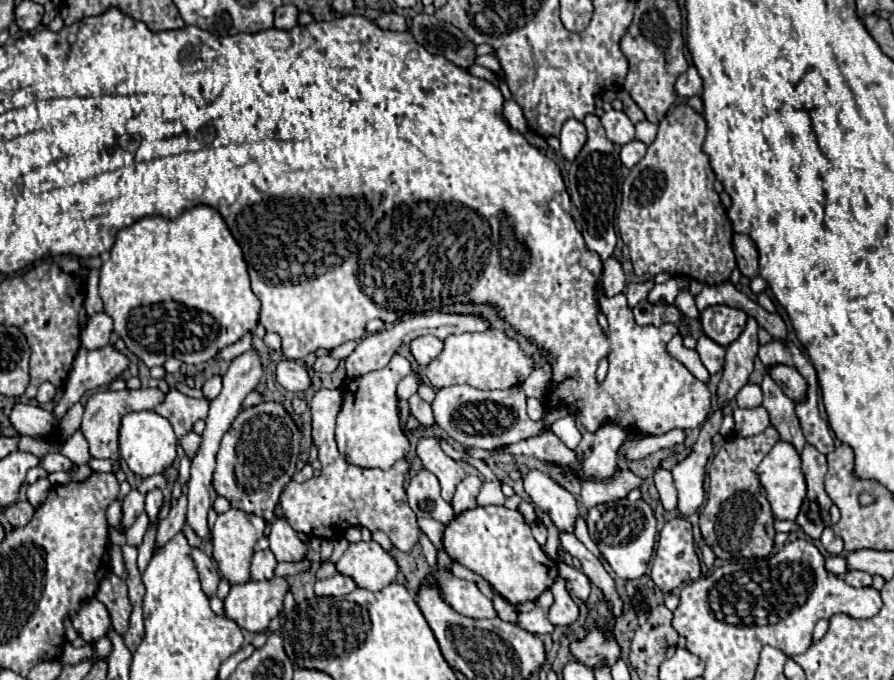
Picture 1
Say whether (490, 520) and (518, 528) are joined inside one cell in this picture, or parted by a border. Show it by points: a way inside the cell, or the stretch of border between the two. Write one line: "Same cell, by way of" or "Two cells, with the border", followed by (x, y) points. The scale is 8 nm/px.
Same cell, by way of (519, 527)

